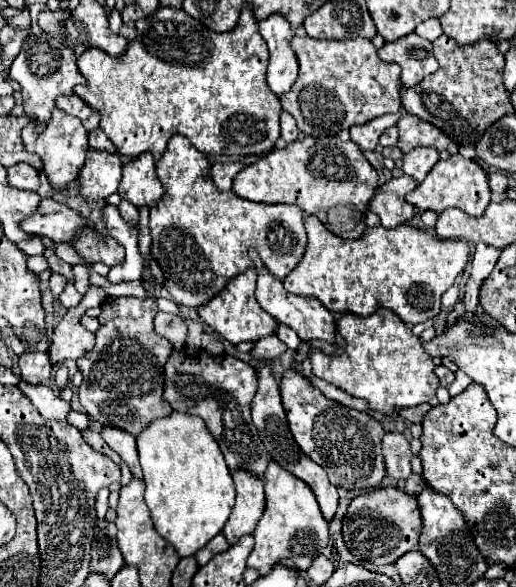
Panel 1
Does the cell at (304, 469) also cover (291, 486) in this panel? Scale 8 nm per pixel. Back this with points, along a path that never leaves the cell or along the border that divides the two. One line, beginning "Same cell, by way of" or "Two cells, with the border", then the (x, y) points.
Two cells, with the border (272, 460), (276, 461), (283, 469), (289, 471), (290, 474), (305, 481), (311, 487), (319, 502), (323, 517), (329, 522)

